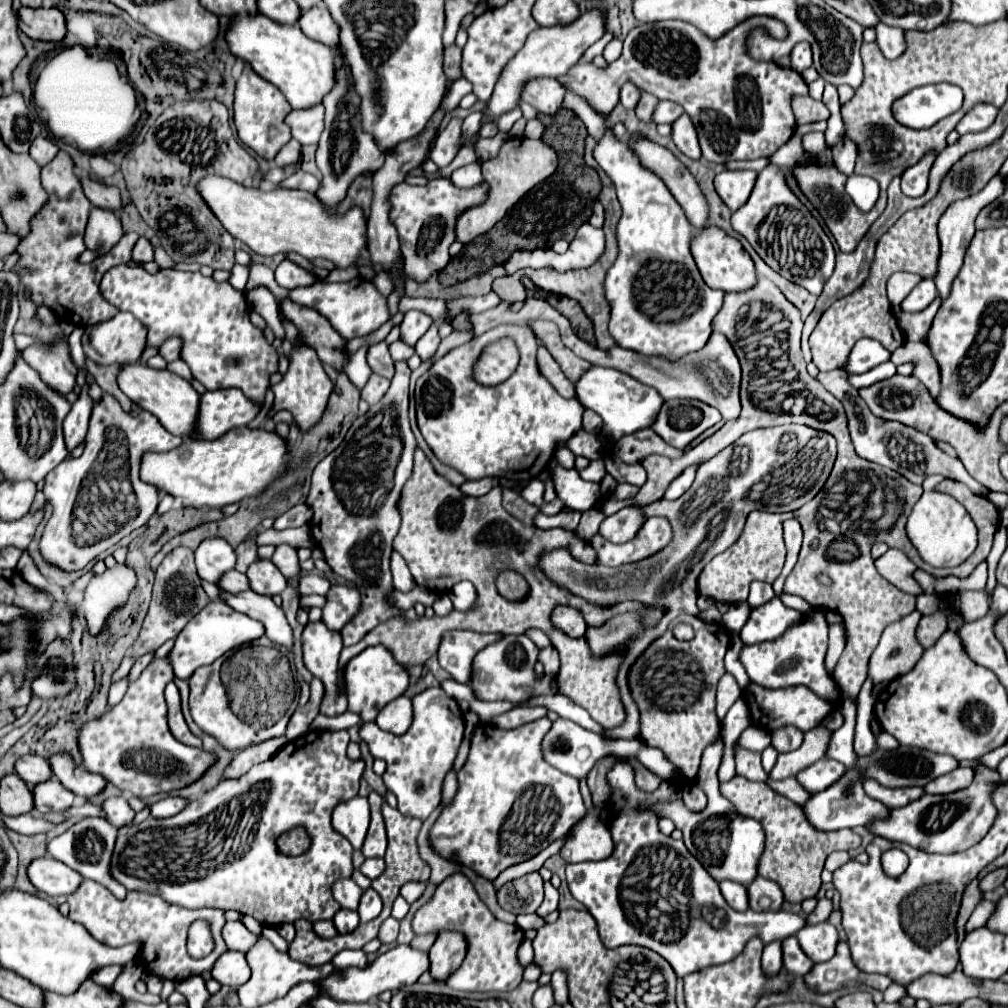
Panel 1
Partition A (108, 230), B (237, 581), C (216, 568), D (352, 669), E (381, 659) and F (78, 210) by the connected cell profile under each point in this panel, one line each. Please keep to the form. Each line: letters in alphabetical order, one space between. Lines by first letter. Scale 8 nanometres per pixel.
A
B
C
D E
F

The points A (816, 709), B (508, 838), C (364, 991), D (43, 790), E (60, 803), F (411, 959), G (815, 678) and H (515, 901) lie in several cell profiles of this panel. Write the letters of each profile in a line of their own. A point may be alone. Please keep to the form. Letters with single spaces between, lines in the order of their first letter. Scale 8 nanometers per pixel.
A
B
C F
D E
G
H

